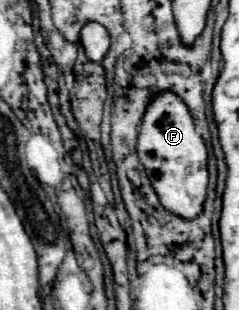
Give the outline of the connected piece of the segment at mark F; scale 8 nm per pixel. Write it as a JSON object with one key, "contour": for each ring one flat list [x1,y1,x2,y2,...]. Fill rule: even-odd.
{"contour":[[162,91,150,101,138,135,138,157,164,209,186,221,202,213,208,189,206,145,194,129,188,107,174,93]]}

